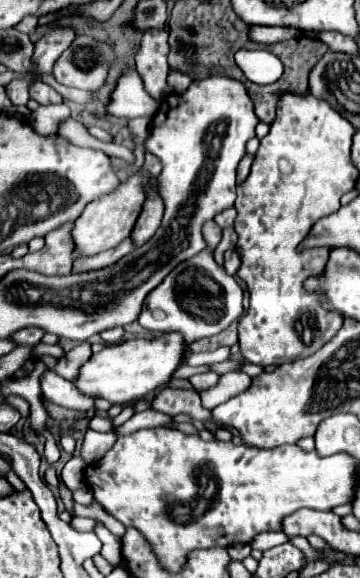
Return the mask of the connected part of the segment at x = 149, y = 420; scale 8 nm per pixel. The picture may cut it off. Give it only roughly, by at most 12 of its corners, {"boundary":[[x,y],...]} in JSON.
{"boundary":[[146,409],[134,414],[116,434],[126,436],[148,426],[170,426],[172,418]]}

